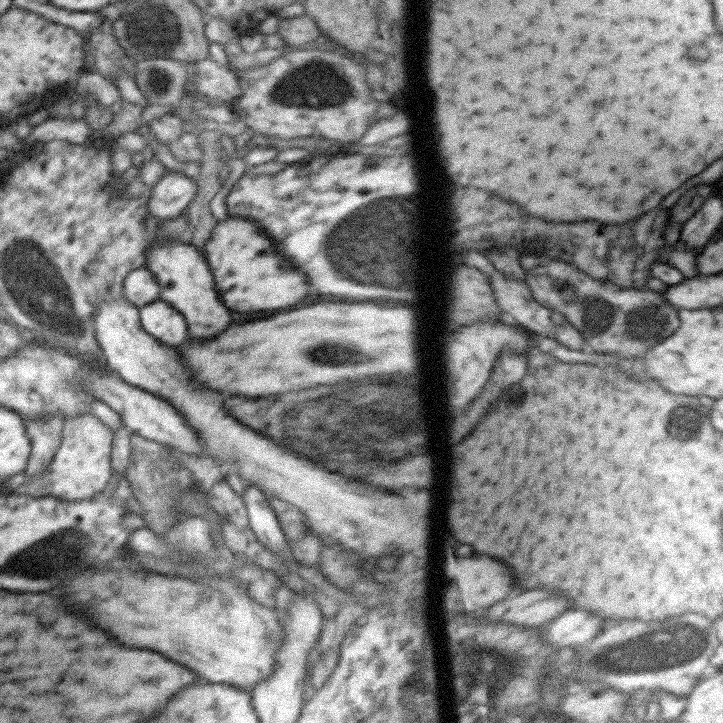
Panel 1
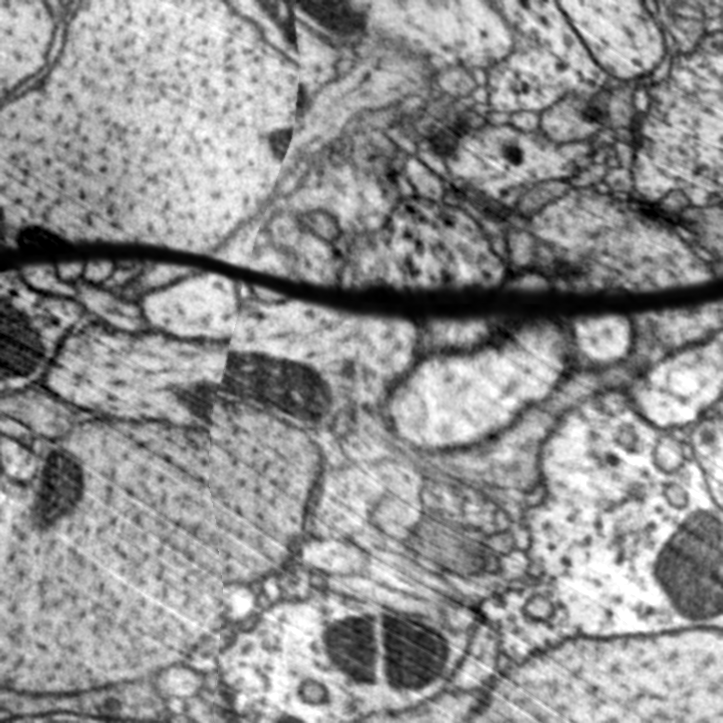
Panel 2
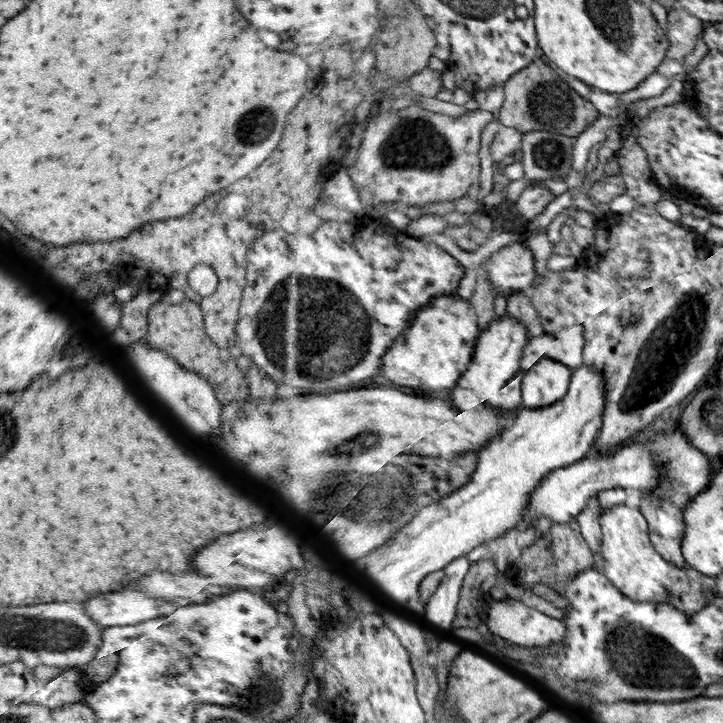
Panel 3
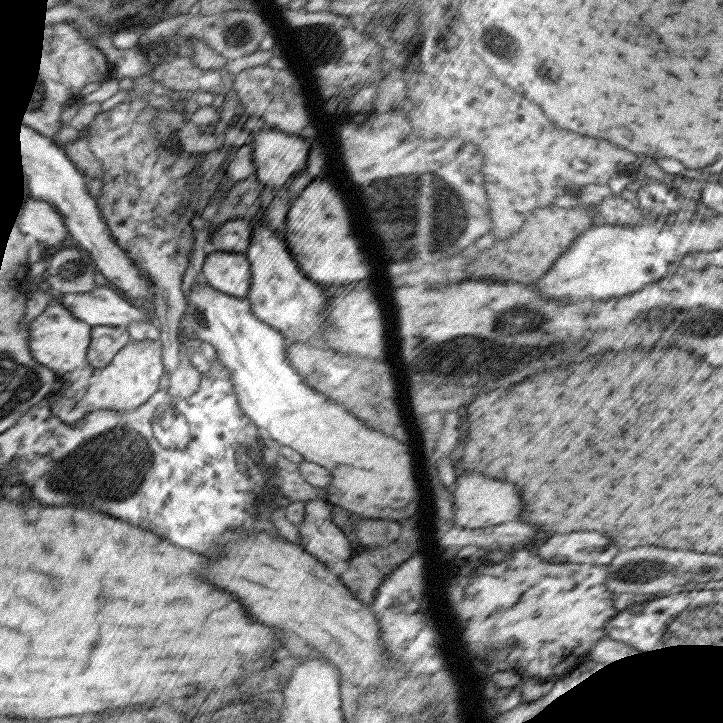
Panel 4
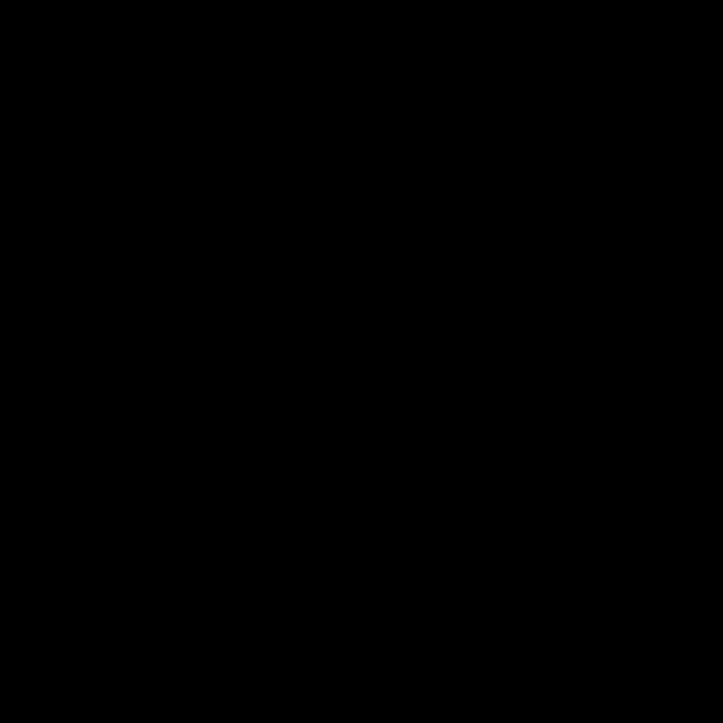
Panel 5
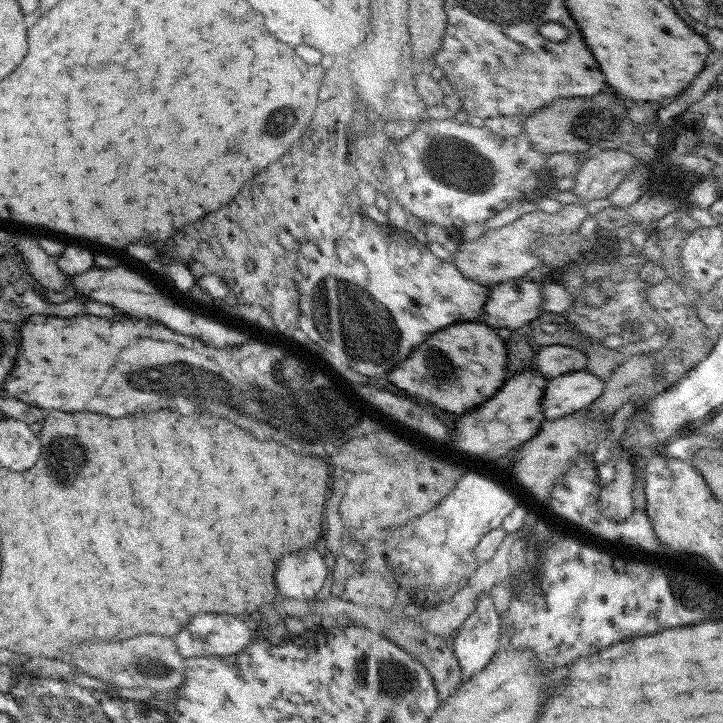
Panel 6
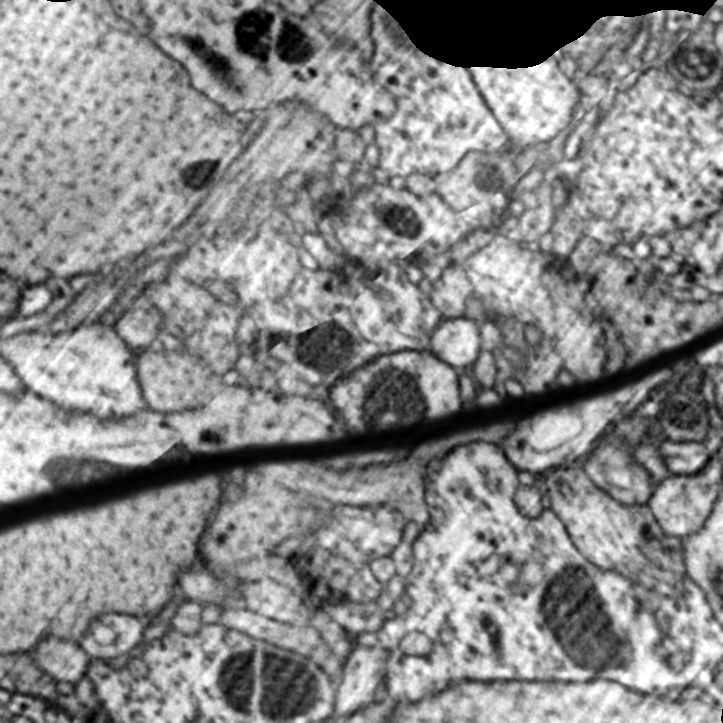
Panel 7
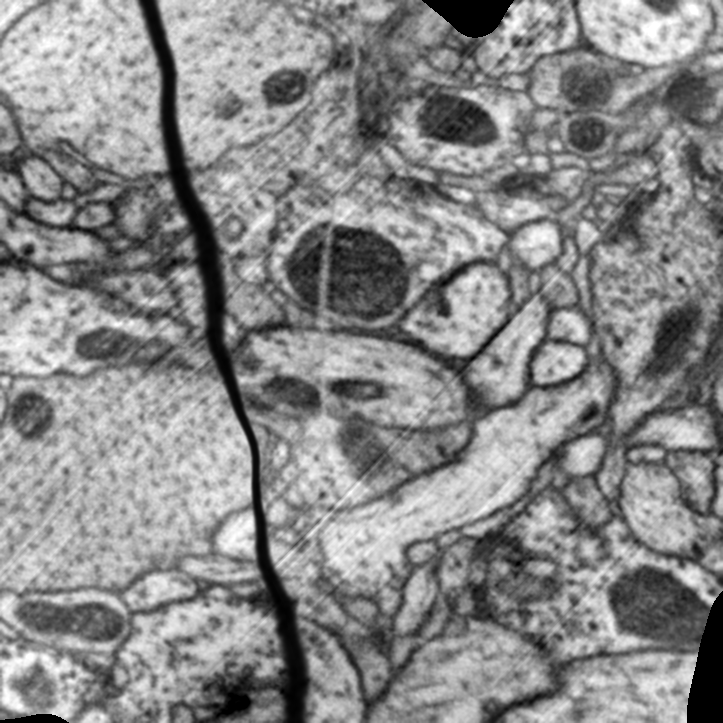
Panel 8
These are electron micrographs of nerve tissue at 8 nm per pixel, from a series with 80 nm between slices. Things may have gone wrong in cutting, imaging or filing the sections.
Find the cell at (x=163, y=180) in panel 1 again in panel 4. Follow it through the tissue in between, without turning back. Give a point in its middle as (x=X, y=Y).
(x=276, y=159)

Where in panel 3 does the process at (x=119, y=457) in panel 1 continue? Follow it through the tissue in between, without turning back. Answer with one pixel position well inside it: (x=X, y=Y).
(x=591, y=525)

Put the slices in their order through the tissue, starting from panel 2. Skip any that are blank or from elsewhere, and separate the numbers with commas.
2, 7, 6, 4, 8, 3, 1

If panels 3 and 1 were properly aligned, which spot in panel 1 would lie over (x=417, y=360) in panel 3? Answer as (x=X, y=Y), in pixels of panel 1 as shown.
(x=270, y=285)

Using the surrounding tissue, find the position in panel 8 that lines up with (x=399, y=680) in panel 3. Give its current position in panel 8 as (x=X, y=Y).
(x=338, y=678)

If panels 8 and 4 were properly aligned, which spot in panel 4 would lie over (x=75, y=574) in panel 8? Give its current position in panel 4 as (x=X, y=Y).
(x=678, y=535)

